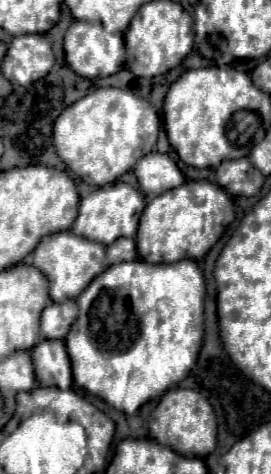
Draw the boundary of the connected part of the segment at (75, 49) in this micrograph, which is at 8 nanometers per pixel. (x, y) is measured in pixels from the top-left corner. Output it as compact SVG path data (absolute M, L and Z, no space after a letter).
M74 16L72 19L75 20L74 24L68 28L68 32L66 32L66 36L64 36L64 50L66 50L66 62L68 62L68 66L78 74L78 76L84 76L84 78L100 78L100 76L110 76L110 74L116 74L125 63L125 42L124 42L124 32L106 32L104 30L104 26L98 22L98 24L90 24L90 22L86 22L86 20L76 20Z

